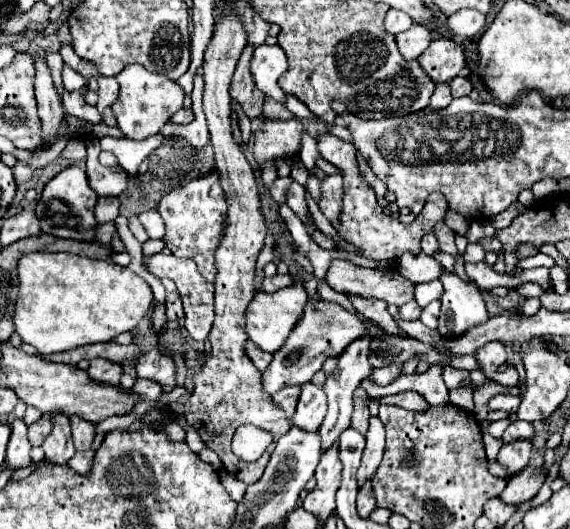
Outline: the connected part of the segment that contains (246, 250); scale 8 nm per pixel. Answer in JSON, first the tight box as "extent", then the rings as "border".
{"extent":[184,16,290,484],"border":[[[224,16],[222,24],[216,24],[216,32],[210,40],[210,48],[204,56],[204,114],[212,138],[212,146],[216,152],[216,172],[220,176],[220,184],[226,194],[228,202],[228,216],[226,216],[226,232],[216,248],[216,318],[210,330],[210,354],[206,356],[206,364],[194,374],[194,392],[184,404],[184,418],[186,422],[198,430],[206,448],[212,448],[224,468],[242,480],[244,484],[254,484],[260,480],[266,462],[272,454],[272,448],[256,462],[244,462],[230,450],[232,434],[238,426],[254,424],[274,434],[274,442],[290,430],[290,420],[286,418],[284,410],[278,408],[272,396],[266,394],[262,388],[262,374],[254,368],[252,360],[246,356],[246,330],[244,330],[244,312],[246,306],[256,296],[256,260],[264,246],[266,238],[266,224],[260,212],[260,198],[256,190],[254,170],[250,168],[242,148],[232,138],[232,106],[230,106],[230,82],[236,70],[236,62],[246,46],[246,34],[242,32],[242,24],[234,20],[234,16]]]}

